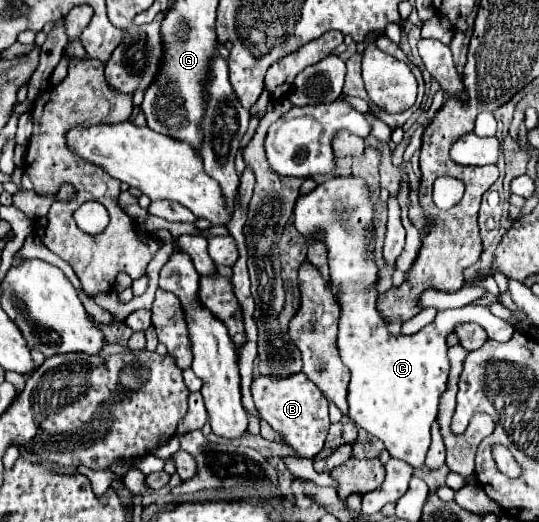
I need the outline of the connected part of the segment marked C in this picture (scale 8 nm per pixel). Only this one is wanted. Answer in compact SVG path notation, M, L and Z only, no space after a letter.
M338 177L336 181L330 179L316 189L312 189L306 195L300 195L294 205L294 227L306 235L316 229L322 229L324 241L328 243L328 261L330 261L330 279L334 283L334 295L340 301L342 315L340 315L340 331L338 331L338 351L344 361L344 365L350 369L350 385L348 385L348 417L362 429L366 429L370 435L384 441L386 449L392 457L398 457L412 467L420 469L424 465L426 453L431 443L431 427L438 415L438 403L440 395L446 391L448 381L448 345L446 337L454 331L458 323L478 323L487 333L490 339L506 342L512 337L514 327L504 319L494 317L484 305L464 305L458 309L446 309L436 315L436 319L420 329L414 335L400 335L392 337L386 329L384 319L376 311L376 281L378 281L378 269L372 257L374 245L366 249L366 243L362 241L362 233L358 233L358 225L370 225L372 227L372 203L368 201L368 191L362 179L356 177Z

